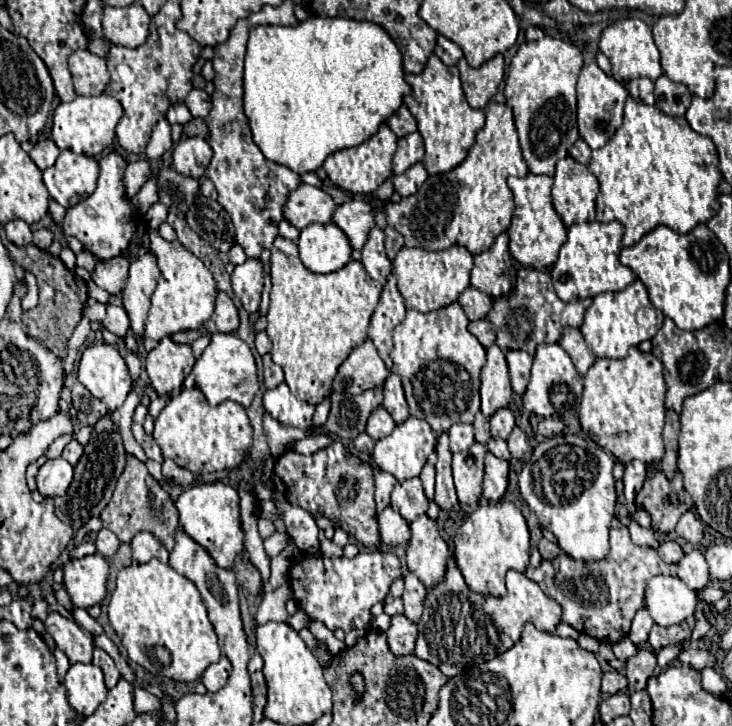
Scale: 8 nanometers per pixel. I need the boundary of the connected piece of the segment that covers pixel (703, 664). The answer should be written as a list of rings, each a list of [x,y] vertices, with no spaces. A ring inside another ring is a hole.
[[[690,648],[690,650],[686,650],[686,652],[682,652],[680,654],[680,660],[684,662],[684,664],[690,664],[694,670],[704,670],[704,668],[708,668],[708,666],[714,666],[716,664],[716,658],[708,652],[708,650],[694,650],[694,648]]]

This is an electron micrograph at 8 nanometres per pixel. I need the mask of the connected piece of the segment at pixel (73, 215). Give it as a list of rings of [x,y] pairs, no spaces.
[[[110,152],[102,156],[98,162],[100,162],[100,178],[98,178],[96,190],[86,200],[66,210],[62,228],[64,228],[64,234],[76,236],[84,244],[84,248],[92,252],[98,260],[110,260],[128,250],[130,240],[136,234],[136,222],[132,216],[132,204],[122,184],[124,168],[128,166],[128,162],[118,152]]]

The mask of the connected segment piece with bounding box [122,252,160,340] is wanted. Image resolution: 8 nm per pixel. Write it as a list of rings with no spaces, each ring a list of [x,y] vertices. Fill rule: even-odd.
[[[152,252],[138,256],[130,264],[128,284],[122,292],[122,306],[130,316],[132,332],[136,340],[144,338],[144,324],[150,308],[150,296],[156,288],[158,276],[160,276],[160,270],[156,264],[156,256],[152,256]]]

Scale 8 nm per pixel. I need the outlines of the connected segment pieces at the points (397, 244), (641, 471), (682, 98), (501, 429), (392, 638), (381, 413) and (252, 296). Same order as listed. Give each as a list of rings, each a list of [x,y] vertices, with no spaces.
[[[386,226],[384,234],[386,234],[386,254],[388,254],[388,258],[394,258],[398,254],[398,250],[404,246],[404,238],[392,226]]]
[[[634,460],[632,464],[626,464],[626,470],[624,470],[624,496],[626,496],[628,506],[634,506],[636,492],[640,492],[644,480],[646,480],[646,464],[644,462]]]
[[[660,76],[654,82],[654,96],[656,106],[670,116],[684,116],[692,100],[688,88],[684,84],[672,82],[668,76]]]
[[[500,408],[492,418],[490,418],[490,426],[492,426],[492,438],[502,438],[506,440],[512,432],[512,428],[516,426],[514,422],[514,414],[508,408]]]
[[[398,614],[392,616],[392,624],[386,630],[388,646],[396,656],[408,656],[414,654],[414,642],[416,642],[416,624],[410,622],[406,616]]]
[[[378,406],[378,408],[374,410],[374,414],[370,416],[370,420],[368,420],[366,432],[370,434],[372,440],[380,440],[380,438],[392,434],[394,428],[396,428],[396,422],[392,420],[392,416],[390,416],[382,406]]]
[[[246,258],[244,264],[234,266],[232,288],[242,300],[242,306],[252,314],[260,306],[260,294],[264,284],[264,266],[260,258]]]

